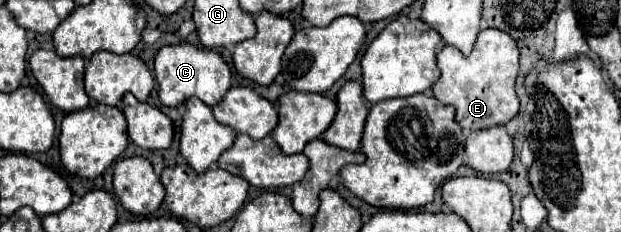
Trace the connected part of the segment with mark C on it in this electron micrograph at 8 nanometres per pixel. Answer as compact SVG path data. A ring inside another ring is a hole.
M190 43L162 47L154 59L154 73L158 81L158 99L166 107L176 107L184 103L188 97L198 97L206 105L214 107L222 101L222 97L230 89L232 79L230 67L216 51L194 47Z

